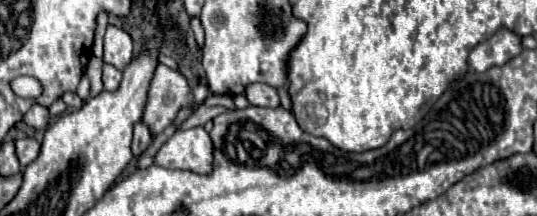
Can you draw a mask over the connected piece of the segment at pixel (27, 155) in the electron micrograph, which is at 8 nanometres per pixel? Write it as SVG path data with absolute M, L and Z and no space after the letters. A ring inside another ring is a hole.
M24 137L24 139L18 139L16 141L16 155L18 155L18 161L22 167L30 165L40 153L40 143L36 139L30 139L30 137Z

